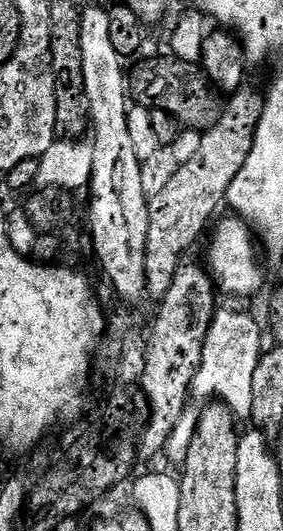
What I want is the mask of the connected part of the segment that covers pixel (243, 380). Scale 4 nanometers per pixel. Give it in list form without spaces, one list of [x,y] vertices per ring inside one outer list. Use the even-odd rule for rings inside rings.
[[[220,308],[212,317],[203,340],[203,352],[198,354],[197,364],[193,369],[189,390],[190,396],[195,396],[199,403],[214,399],[229,406],[239,419],[250,414],[253,403],[253,371],[257,371],[257,363],[265,349],[263,337],[259,334],[260,322],[250,312],[247,313]]]

